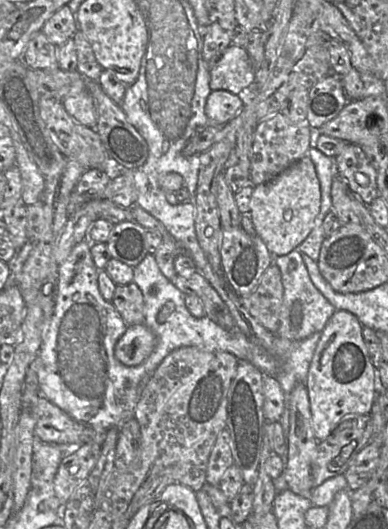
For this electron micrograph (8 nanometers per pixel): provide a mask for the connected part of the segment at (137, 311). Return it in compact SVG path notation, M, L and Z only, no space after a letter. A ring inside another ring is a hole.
M134 282L117 285L112 303L127 326L145 324L143 294Z

